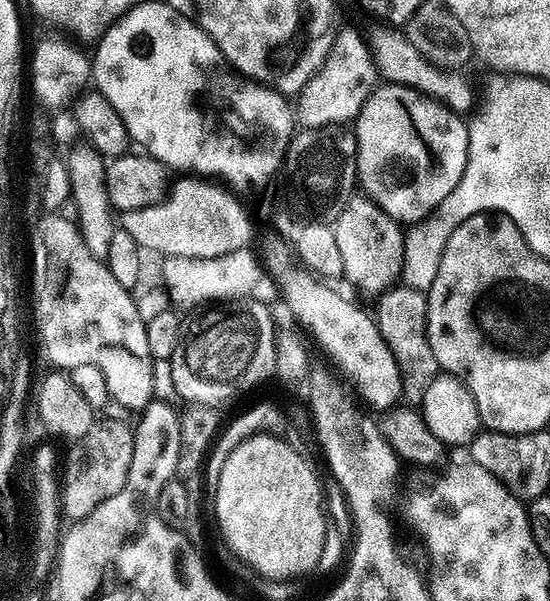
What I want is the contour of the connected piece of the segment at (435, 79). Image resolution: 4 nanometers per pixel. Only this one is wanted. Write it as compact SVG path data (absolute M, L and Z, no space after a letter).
M377 22L374 25L374 28L367 32L367 43L373 65L377 67L377 75L382 81L413 88L425 96L433 97L458 114L470 111L469 84L460 76L462 74L460 71L440 70L434 67L429 60L423 58L423 54L419 54L419 50L415 50L415 46L409 44L408 38L400 27L390 26L384 22Z

